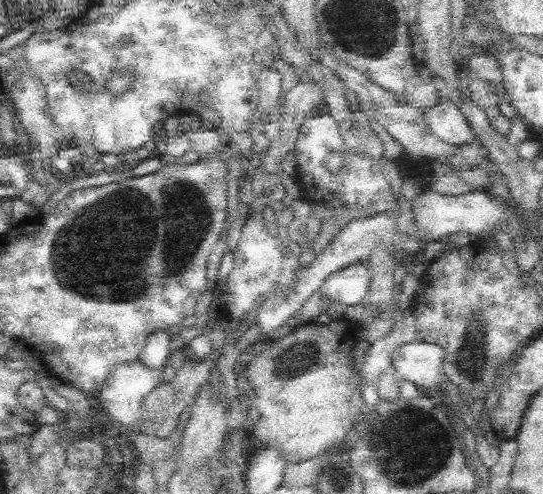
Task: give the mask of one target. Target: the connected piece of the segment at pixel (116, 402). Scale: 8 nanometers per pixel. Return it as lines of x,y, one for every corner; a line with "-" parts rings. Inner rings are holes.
139,360
130,363
117,363
109,371
102,384
99,398
101,404
107,408
107,413
113,422
123,424
123,428
131,428
141,416
141,403
154,388
162,382
162,369
149,368

